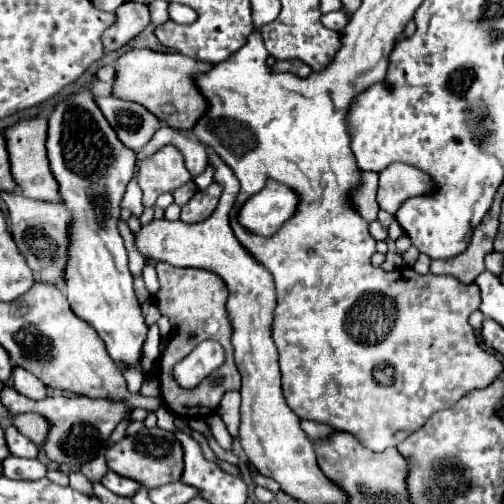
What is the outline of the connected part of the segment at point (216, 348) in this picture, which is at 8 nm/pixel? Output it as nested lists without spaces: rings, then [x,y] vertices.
[[[204,340],[188,356],[186,364],[174,366],[174,378],[180,386],[192,388],[202,378],[210,376],[224,362],[224,348],[214,340]]]

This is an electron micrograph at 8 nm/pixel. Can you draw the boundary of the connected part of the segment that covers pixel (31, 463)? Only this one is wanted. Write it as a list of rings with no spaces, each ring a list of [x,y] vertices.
[[[8,456],[2,460],[2,474],[10,480],[40,480],[46,476],[46,464],[40,462],[38,458],[26,460],[26,458],[16,458]]]

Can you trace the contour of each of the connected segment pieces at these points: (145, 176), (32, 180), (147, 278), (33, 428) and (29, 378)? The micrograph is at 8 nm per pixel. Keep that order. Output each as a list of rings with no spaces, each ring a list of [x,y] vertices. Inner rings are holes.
[[[174,144],[162,146],[154,156],[140,164],[138,184],[144,192],[144,206],[154,206],[160,194],[174,192],[186,182],[190,182],[190,174],[184,168],[182,152]]]
[[[34,116],[34,118],[22,118],[12,126],[6,126],[2,130],[6,138],[6,150],[10,160],[10,172],[20,188],[20,192],[34,200],[48,200],[48,202],[60,202],[56,194],[56,180],[52,180],[52,174],[48,170],[48,158],[46,158],[46,118]]]
[[[145,265],[142,270],[142,277],[150,295],[154,296],[160,288],[155,267],[152,265]]]
[[[16,414],[14,426],[22,436],[32,438],[34,444],[42,444],[48,432],[48,424],[40,418],[40,414]]]
[[[14,366],[14,370],[12,370],[12,382],[14,382],[14,388],[16,388],[20,394],[24,394],[24,396],[28,396],[28,398],[34,398],[34,400],[44,398],[46,392],[48,392],[34,374],[26,372],[26,370],[20,368],[20,366]]]

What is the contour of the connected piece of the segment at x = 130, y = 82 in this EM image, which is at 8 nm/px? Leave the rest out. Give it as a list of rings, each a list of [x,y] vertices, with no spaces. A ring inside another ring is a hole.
[[[130,48],[116,60],[116,78],[112,94],[150,110],[158,120],[176,130],[190,130],[206,110],[206,100],[194,84],[194,76],[210,70],[206,62],[194,62],[178,52],[154,52],[148,48]]]

